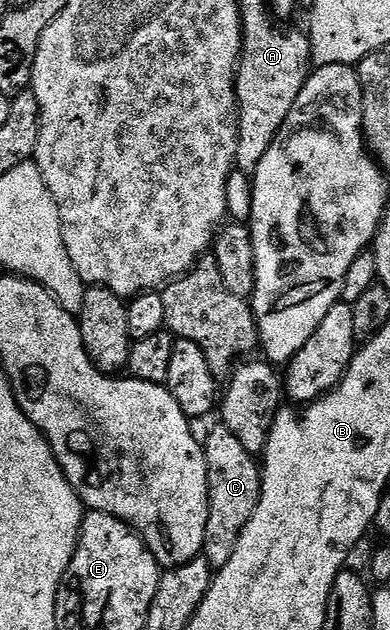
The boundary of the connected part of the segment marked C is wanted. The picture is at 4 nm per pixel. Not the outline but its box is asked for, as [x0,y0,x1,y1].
[203,426,261,570]

